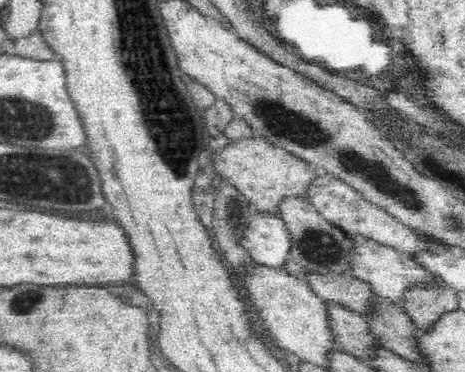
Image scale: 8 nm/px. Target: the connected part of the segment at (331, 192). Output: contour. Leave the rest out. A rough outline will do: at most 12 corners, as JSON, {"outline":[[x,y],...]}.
{"outline":[[318,170],[305,186],[319,215],[409,254],[432,248],[340,178]]}

